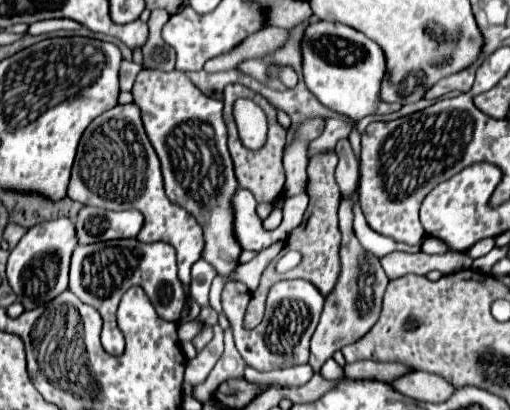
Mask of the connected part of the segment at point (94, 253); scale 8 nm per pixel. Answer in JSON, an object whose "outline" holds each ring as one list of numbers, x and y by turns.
{"outline":[[120,238,114,242,108,240,108,242,78,246,74,250,72,264,70,264,70,290,82,302,94,306,100,312,104,320,102,346,108,348,110,354,124,352,124,336,116,324,116,308,120,296,130,286,142,286,146,294,150,294,150,300,160,318,168,322,180,322,182,310,186,306,186,290,178,278,176,254,172,246,164,242,144,244,138,238]]}

